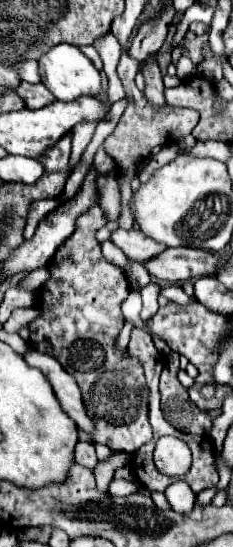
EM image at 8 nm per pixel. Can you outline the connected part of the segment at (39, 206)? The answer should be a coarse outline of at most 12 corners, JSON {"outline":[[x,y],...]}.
{"outline":[[58,199],[32,203],[24,237],[30,239],[46,213],[60,205]]}

